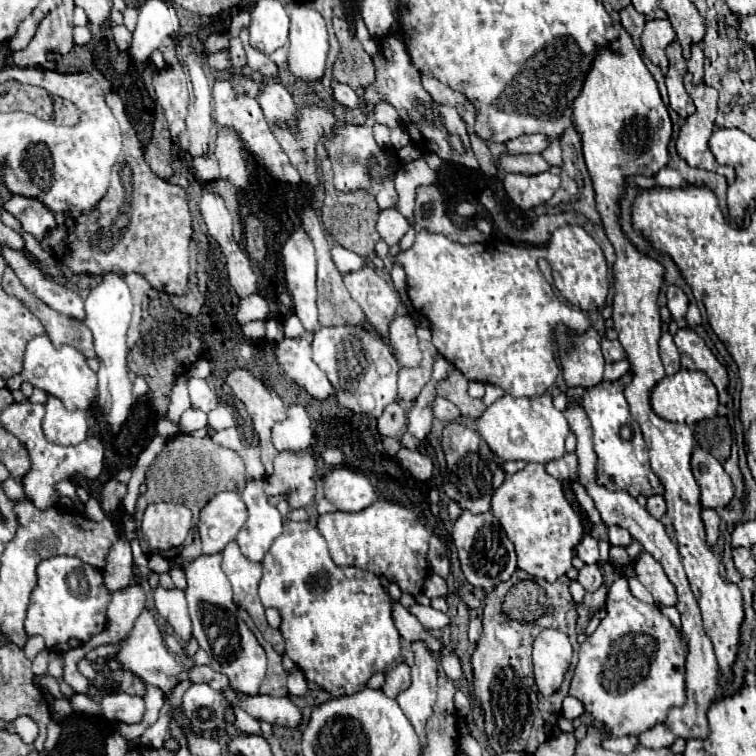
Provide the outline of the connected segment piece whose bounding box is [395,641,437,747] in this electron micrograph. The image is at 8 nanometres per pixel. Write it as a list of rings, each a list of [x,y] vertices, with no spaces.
[[[421,641],[413,643],[413,653],[415,653],[415,665],[411,667],[413,683],[409,685],[409,689],[401,691],[395,699],[401,705],[403,713],[409,717],[411,725],[415,727],[421,747],[425,747],[427,745],[425,725],[427,719],[433,715],[437,699],[437,663],[431,657],[431,651]]]

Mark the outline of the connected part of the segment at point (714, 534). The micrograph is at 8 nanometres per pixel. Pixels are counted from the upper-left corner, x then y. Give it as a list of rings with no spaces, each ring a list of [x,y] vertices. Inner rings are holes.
[[[703,509],[703,511],[701,511],[701,519],[703,519],[703,523],[705,523],[707,543],[713,547],[713,545],[717,543],[717,537],[719,537],[721,519],[719,519],[719,515],[717,515],[713,509]]]

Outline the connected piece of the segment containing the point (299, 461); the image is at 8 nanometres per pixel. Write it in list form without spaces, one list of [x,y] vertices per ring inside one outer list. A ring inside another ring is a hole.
[[[311,449],[303,453],[279,453],[275,471],[265,479],[265,493],[277,495],[291,491],[289,507],[305,507],[315,497],[317,457]]]

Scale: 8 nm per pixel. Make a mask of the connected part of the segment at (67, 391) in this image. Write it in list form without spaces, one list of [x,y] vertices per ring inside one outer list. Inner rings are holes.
[[[41,335],[41,337],[35,337],[33,341],[29,341],[23,371],[19,375],[7,379],[6,387],[11,391],[20,389],[23,381],[29,381],[33,387],[39,387],[39,389],[47,391],[49,395],[61,399],[67,411],[75,411],[75,409],[87,411],[89,407],[93,407],[97,403],[97,373],[87,367],[85,357],[77,349],[73,349],[69,345],[55,349],[47,335]]]

